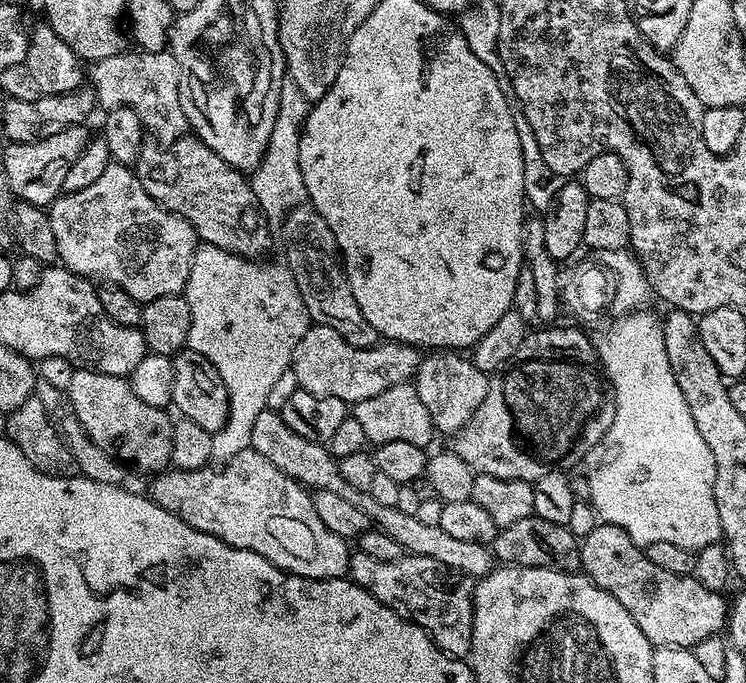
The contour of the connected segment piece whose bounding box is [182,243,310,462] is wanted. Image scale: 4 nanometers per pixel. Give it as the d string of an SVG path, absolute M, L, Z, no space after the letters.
M201 243L199 247L197 247L196 253L194 254L194 258L192 259L192 265L190 266L190 274L188 275L188 281L186 282L186 286L184 287L183 295L188 300L188 305L190 306L190 334L188 335L188 343L187 347L192 348L198 354L202 354L202 358L206 358L209 360L214 366L214 370L218 370L218 374L222 378L222 382L226 386L226 394L228 395L228 417L226 418L226 422L222 426L222 430L218 430L217 432L212 433L212 460L218 462L227 462L232 460L238 454L242 454L242 450L246 450L247 448L251 448L252 443L250 442L250 430L254 430L254 418L258 418L258 414L262 414L268 408L268 399L270 398L270 390L274 387L274 382L283 374L283 372L289 371L292 366L292 355L294 354L294 350L298 346L298 342L302 338L302 334L306 334L306 330L310 327L310 321L308 318L308 311L304 309L304 303L302 302L302 298L298 294L298 286L294 282L294 278L292 277L292 273L288 271L287 267L281 266L280 268L276 264L260 264L264 262L257 262L255 259L246 257L246 256L236 256L233 252L227 252L226 250L222 250L218 246L210 246L206 243Z

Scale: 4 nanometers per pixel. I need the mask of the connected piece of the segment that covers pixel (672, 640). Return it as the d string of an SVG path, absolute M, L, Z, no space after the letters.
M597 522L594 530L586 534L580 540L580 568L583 575L587 576L593 584L596 584L606 594L618 598L618 603L638 622L638 630L646 634L646 638L656 648L695 648L702 638L721 635L725 631L728 622L729 601L718 592L706 590L698 583L693 575L670 574L659 566L654 566L650 558L646 558L643 547L632 541L630 534L622 530L616 524Z

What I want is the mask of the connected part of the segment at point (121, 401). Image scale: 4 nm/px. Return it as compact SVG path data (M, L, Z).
M76 368L66 391L74 406L74 414L78 414L78 422L82 422L82 430L90 442L102 446L110 458L147 474L159 474L171 465L173 417L168 417L165 409L142 402L125 377Z

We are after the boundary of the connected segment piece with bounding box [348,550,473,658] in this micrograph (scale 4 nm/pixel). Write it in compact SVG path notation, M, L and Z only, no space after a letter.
M359 550L351 553L348 576L358 587L378 598L378 602L417 624L449 656L467 657L472 641L471 583L448 584L445 569L434 558L406 554L394 562L378 562Z

